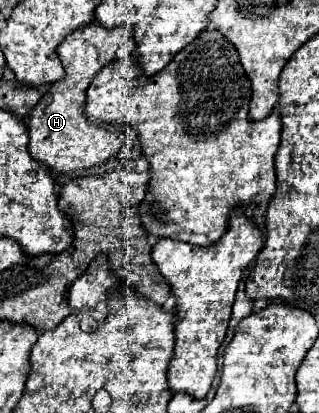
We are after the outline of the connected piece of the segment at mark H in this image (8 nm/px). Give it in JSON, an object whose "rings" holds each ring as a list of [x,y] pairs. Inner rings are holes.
{"rings":[[[96,21],[70,33],[58,47],[58,57],[64,65],[66,77],[52,83],[50,89],[42,95],[38,105],[30,113],[28,121],[28,151],[30,155],[44,165],[52,175],[64,175],[72,171],[90,169],[106,163],[122,145],[128,145],[136,139],[136,131],[130,127],[98,127],[88,123],[84,117],[86,89],[92,83],[94,75],[100,73],[106,65],[114,61],[116,49],[124,39],[132,37],[132,27],[104,29]]]}

